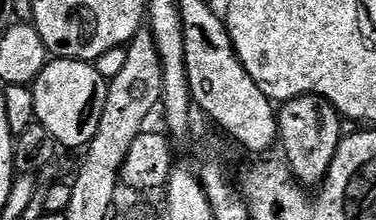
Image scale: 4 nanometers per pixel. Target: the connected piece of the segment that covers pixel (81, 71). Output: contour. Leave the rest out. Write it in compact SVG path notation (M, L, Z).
M68 57L48 60L33 83L35 95L34 120L49 135L53 135L56 146L79 149L90 145L97 127L101 127L101 115L105 111L108 82L89 61L74 61Z

